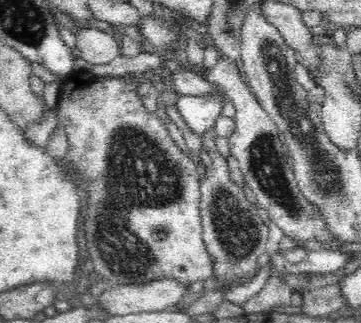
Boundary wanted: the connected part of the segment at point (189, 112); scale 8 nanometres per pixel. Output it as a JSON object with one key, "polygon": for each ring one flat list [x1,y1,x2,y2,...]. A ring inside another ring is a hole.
{"polygon":[[195,95,179,96,176,108,187,122,187,125,199,137,213,129,217,118,221,116,225,96,223,95]]}

